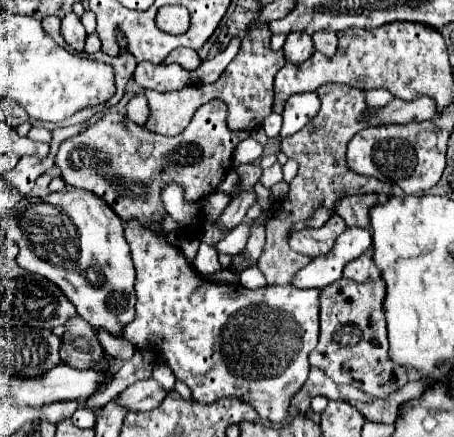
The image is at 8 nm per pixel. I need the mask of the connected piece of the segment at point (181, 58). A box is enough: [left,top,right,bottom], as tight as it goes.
[164,47,202,71]

